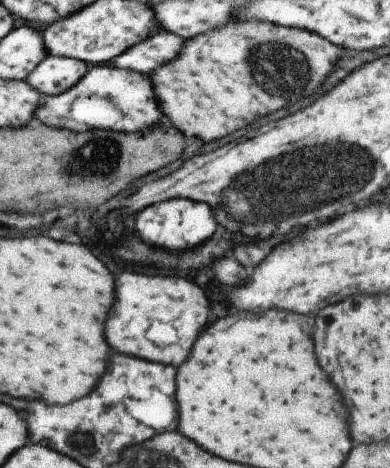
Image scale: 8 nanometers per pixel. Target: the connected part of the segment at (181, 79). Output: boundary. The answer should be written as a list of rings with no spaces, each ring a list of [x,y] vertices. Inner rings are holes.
[[[256,19],[232,20],[221,29],[209,32],[186,40],[180,55],[156,67],[149,75],[164,117],[170,119],[186,138],[202,138],[204,142],[224,138],[234,130],[250,126],[254,120],[280,110],[282,106],[292,106],[302,98],[312,96],[334,70],[340,53],[339,46],[319,34]]]

